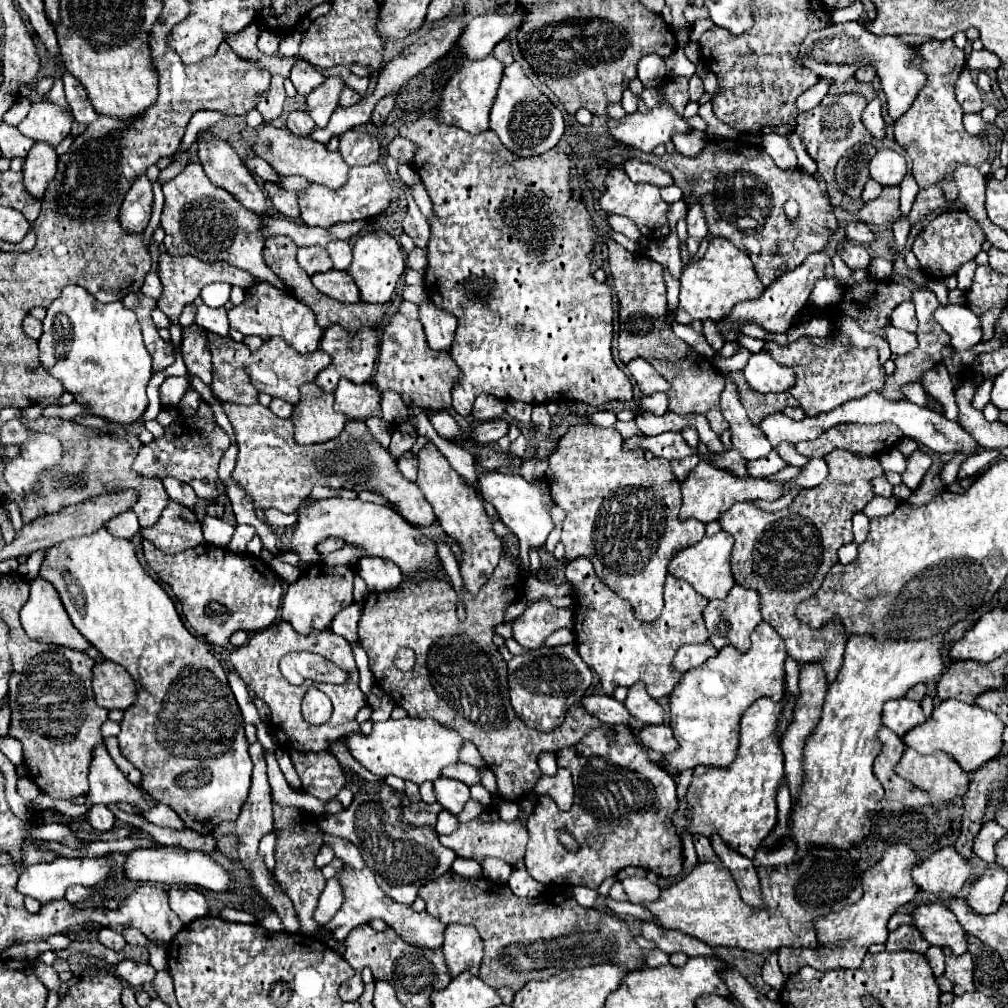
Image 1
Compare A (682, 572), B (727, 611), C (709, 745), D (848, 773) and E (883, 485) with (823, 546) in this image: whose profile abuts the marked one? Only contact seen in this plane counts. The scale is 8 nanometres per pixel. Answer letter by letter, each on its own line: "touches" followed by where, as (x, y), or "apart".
A: touches (731, 554)
B: touches (757, 595)
C: touches (779, 635)
D: touches (841, 662)
E: touches (871, 483)

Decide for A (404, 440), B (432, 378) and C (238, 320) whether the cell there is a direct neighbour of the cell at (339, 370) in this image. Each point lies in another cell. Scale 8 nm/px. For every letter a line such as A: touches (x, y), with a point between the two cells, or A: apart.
A: apart
B: touches (376, 357)
C: touches (321, 337)

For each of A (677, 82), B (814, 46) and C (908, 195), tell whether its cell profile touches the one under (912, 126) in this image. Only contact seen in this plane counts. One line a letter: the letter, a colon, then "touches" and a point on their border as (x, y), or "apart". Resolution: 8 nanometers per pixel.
A: apart
B: touches (921, 86)
C: touches (915, 180)

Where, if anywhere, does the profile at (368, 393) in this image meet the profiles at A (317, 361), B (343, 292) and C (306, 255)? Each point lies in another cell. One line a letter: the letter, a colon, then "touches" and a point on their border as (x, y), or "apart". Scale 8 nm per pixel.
A: apart
B: apart
C: apart

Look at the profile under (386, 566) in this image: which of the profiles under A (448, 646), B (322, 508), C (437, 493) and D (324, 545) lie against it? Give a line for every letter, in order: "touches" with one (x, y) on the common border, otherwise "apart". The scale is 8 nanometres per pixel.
A: touches (389, 590)
B: touches (389, 561)
C: apart
D: apart

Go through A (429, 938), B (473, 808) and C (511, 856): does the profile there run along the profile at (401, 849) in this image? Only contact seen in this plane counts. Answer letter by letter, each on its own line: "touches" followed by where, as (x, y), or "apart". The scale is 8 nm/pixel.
A: touches (383, 890)
B: apart
C: touches (446, 847)

